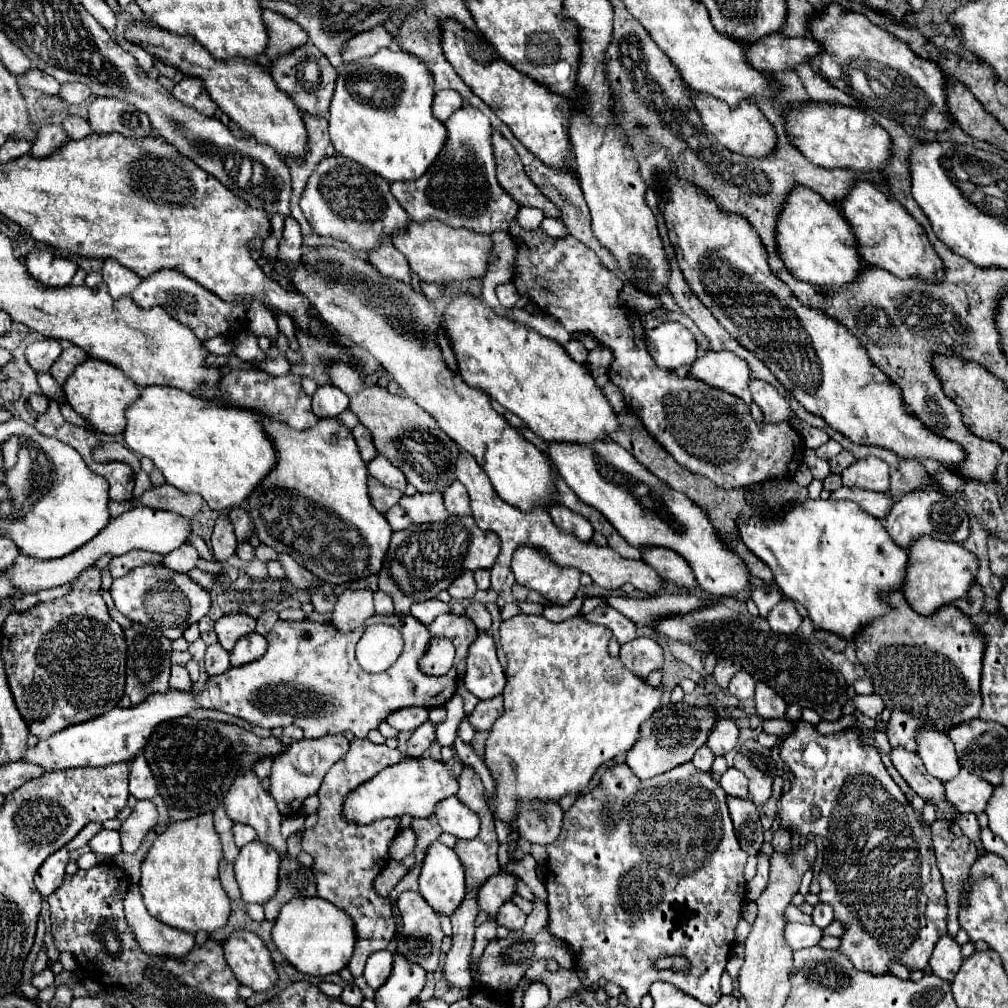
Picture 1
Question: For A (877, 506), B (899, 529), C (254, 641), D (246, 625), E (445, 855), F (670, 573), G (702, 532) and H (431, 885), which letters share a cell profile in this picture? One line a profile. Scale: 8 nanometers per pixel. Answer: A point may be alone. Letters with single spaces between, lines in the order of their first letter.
A
B
C
D
E H
F
G

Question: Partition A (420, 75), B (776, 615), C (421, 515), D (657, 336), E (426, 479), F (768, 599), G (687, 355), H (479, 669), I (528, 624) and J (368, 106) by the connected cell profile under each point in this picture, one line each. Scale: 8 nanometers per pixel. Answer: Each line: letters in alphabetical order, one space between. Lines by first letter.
A J
B
C
D G
E
F
H
I

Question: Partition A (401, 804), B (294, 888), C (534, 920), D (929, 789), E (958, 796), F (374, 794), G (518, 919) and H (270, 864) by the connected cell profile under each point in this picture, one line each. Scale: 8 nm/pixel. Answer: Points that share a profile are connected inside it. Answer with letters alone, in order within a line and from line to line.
A F
B
C
D
E
G
H

